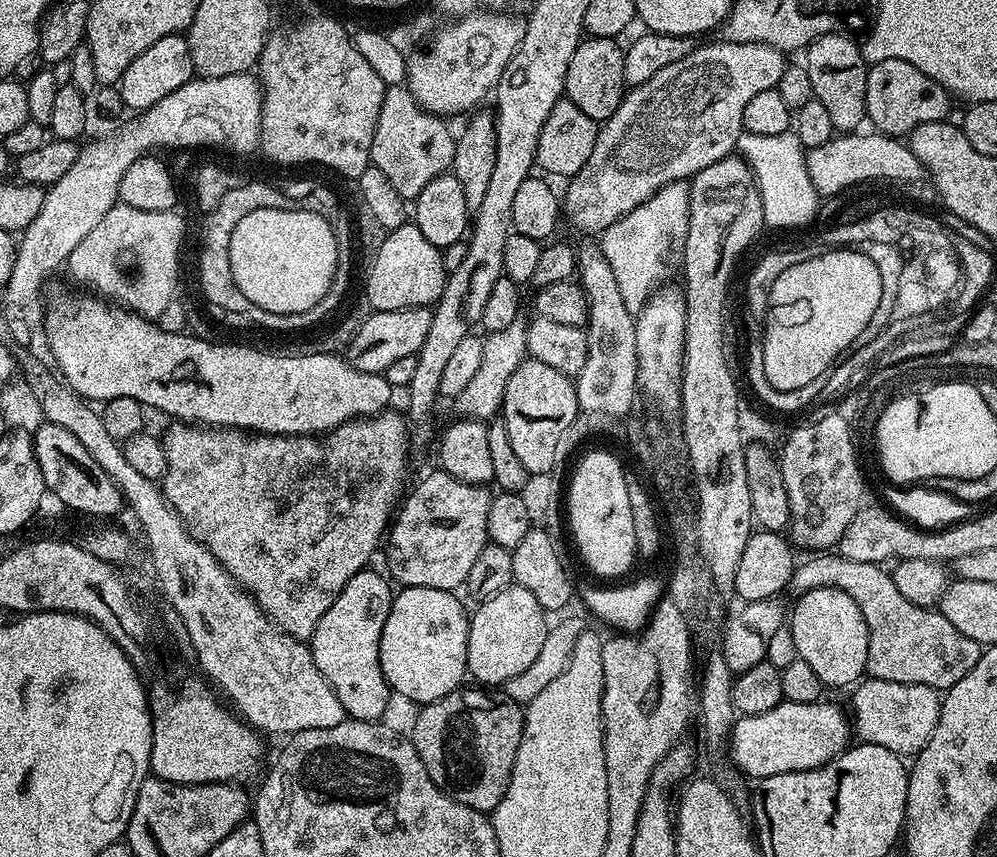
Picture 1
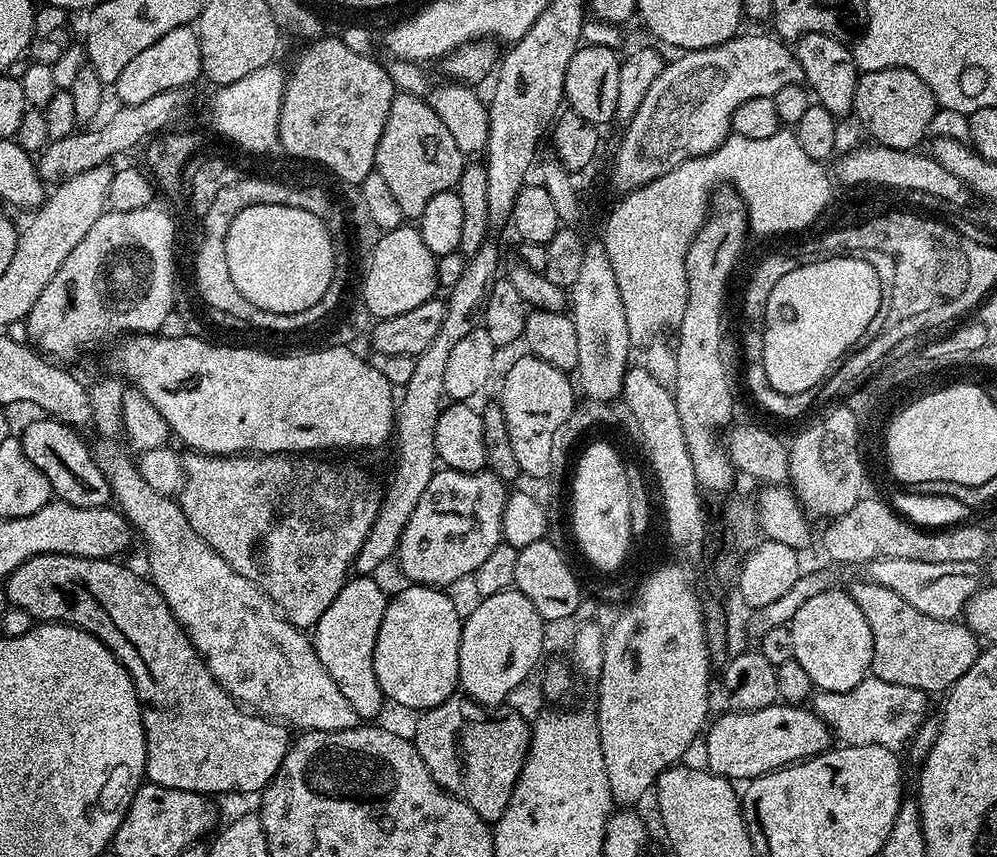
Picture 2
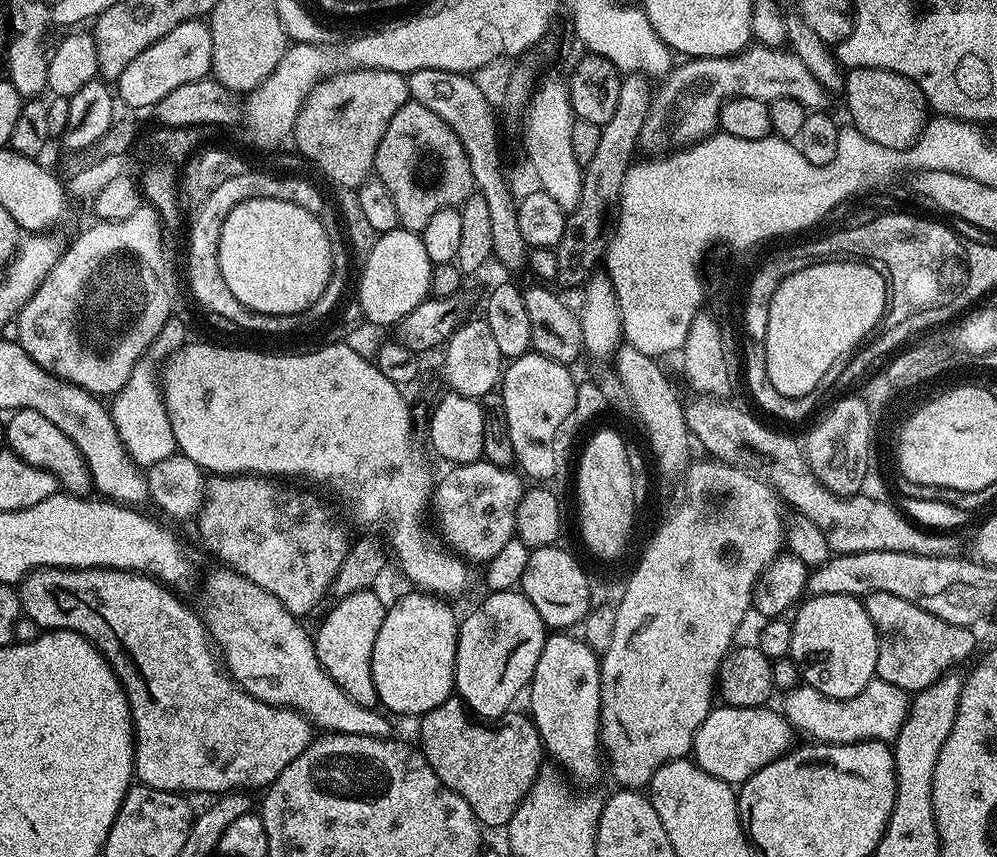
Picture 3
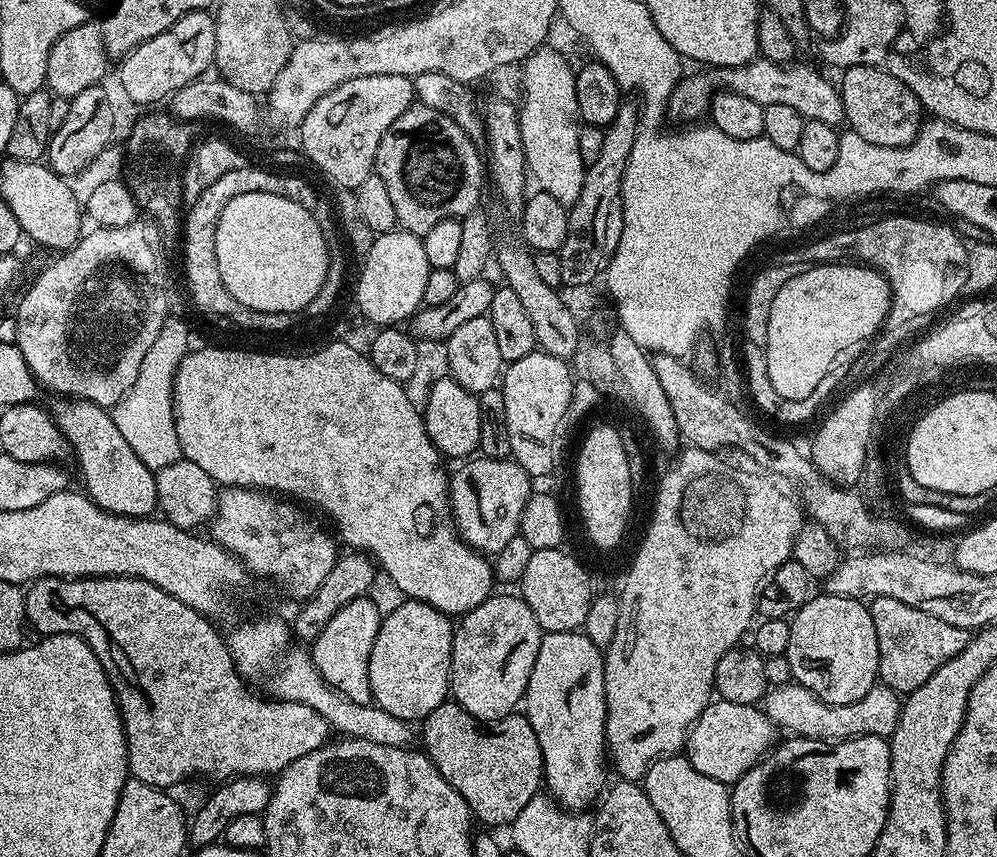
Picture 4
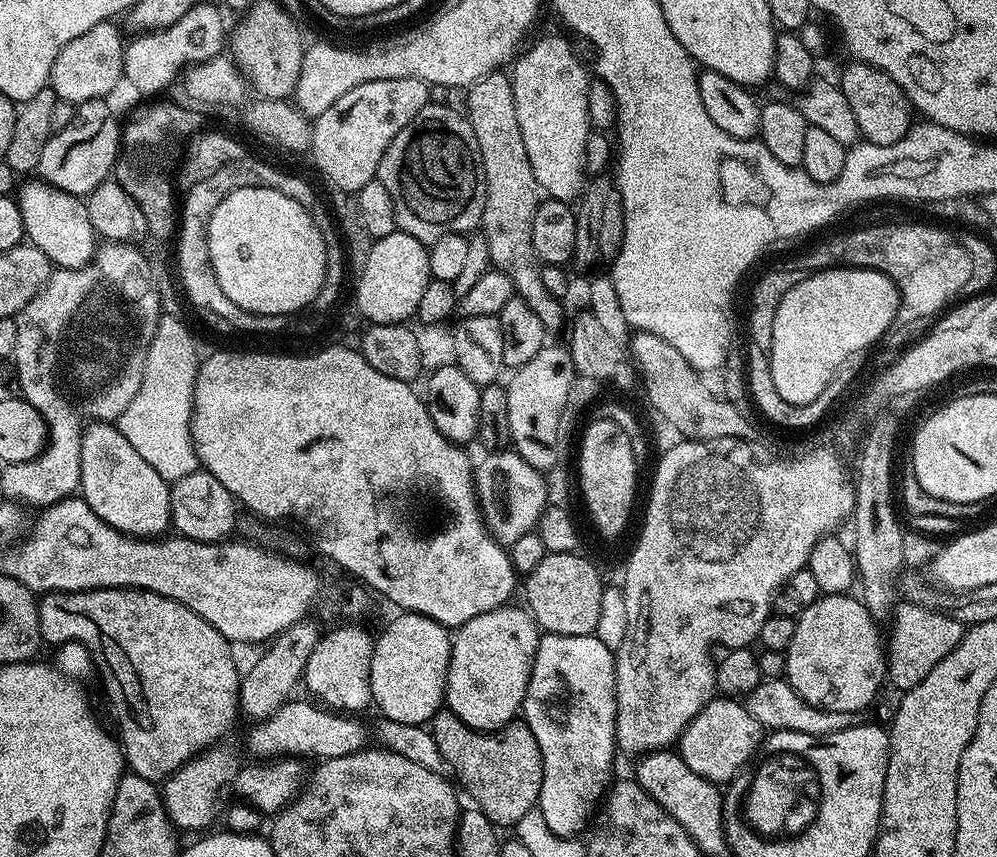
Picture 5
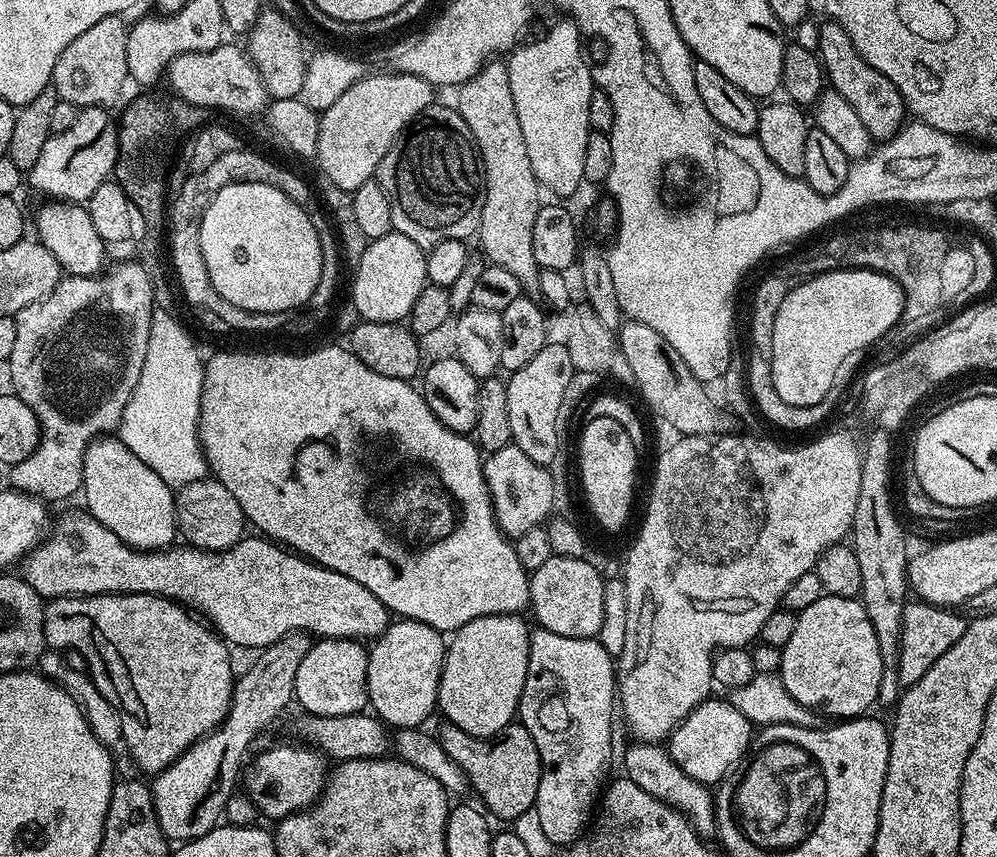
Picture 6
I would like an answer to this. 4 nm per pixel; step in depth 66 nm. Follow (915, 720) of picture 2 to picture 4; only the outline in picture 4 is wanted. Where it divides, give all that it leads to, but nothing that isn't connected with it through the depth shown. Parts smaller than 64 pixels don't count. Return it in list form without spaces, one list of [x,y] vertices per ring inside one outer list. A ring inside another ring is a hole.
[[[789,682],[769,687],[764,693],[762,711],[772,719],[777,729],[784,731],[785,728],[793,737],[803,738],[808,742],[839,742],[852,740],[856,736],[891,737],[898,726],[901,703],[901,697],[893,688],[877,686],[871,688],[866,694],[862,694],[858,702],[831,704],[818,698],[802,685]]]

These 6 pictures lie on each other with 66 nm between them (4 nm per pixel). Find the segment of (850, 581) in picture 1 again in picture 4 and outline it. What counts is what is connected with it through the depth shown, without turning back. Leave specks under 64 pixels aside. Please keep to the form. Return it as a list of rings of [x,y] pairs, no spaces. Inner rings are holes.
[[[877,596],[871,601],[870,611],[874,630],[878,634],[878,654],[880,655],[879,683],[885,688],[893,688],[898,694],[907,694],[922,686],[950,658],[962,654],[970,639],[969,629],[950,626],[950,622],[942,622],[942,618],[934,618],[934,614],[926,614],[926,610],[906,606],[906,602],[898,602],[898,598]]]

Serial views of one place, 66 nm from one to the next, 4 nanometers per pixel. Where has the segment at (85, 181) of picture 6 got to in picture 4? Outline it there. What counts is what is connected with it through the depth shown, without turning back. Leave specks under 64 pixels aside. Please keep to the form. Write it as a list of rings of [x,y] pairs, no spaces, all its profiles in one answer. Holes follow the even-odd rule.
[[[100,84],[82,90],[82,94],[70,99],[70,114],[66,114],[66,122],[58,131],[52,134],[48,141],[46,163],[59,176],[72,178],[75,172],[83,170],[87,164],[92,164],[104,152],[107,144],[113,143],[111,130],[113,129],[113,111],[106,98],[106,90]]]

